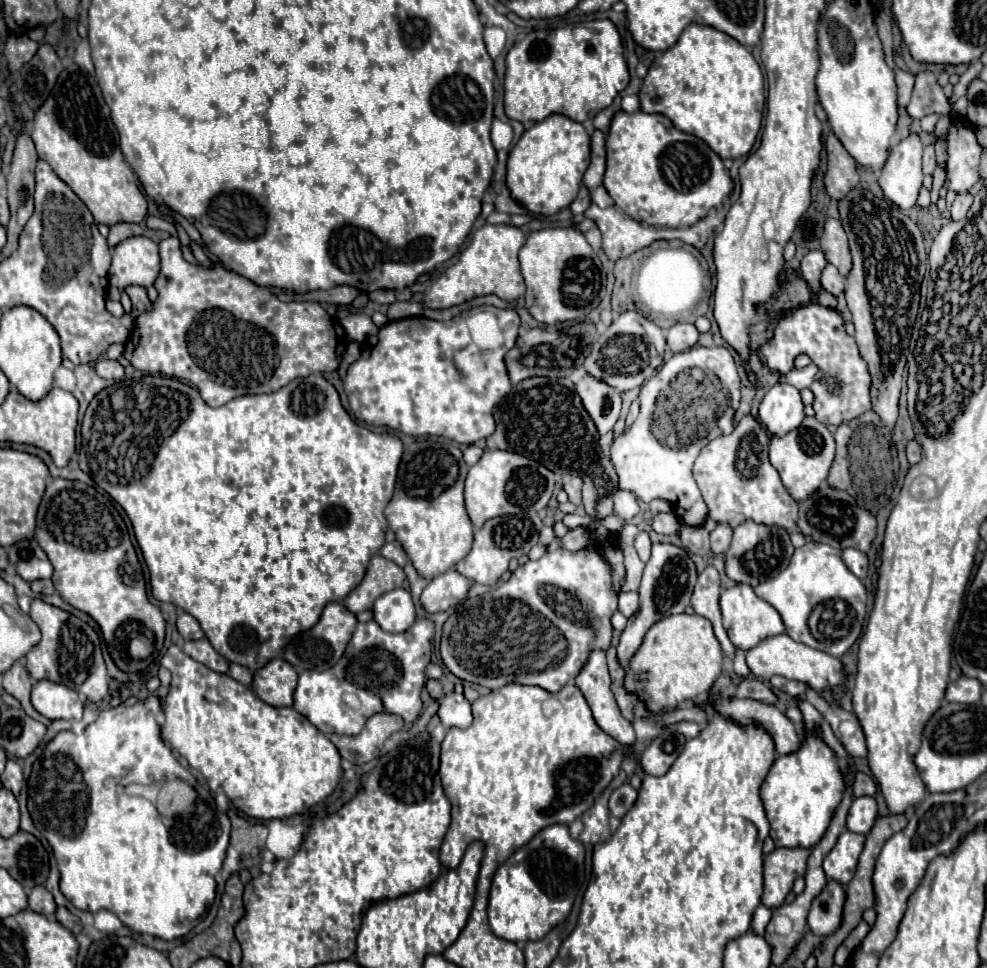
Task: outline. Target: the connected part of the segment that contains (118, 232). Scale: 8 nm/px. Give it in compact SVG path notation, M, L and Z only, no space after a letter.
M126 222L114 224L114 226L110 226L108 246L110 246L110 248L116 248L116 244L120 244L122 240L132 238L132 236L142 236L142 234L144 234L144 230L142 230L138 224L126 224Z

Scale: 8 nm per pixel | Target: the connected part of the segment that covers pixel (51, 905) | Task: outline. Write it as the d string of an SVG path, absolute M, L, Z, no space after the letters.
M44 886L32 888L32 892L28 896L28 906L30 906L30 910L40 912L44 916L54 916L54 912L56 912L56 902Z

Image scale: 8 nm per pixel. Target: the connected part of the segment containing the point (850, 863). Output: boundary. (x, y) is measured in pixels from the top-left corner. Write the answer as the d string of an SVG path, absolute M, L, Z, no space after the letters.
M842 832L836 846L830 850L830 854L824 858L824 872L832 880L840 884L848 884L854 876L858 856L864 848L866 836L864 834L854 834L854 832Z

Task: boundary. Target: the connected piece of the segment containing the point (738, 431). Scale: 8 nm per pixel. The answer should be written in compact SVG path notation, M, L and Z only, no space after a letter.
M744 416L738 422L738 426L732 430L732 434L720 436L702 448L700 456L694 462L694 480L702 490L704 502L708 506L708 516L718 524L728 524L730 528L738 528L746 520L754 520L756 524L772 524L772 526L784 528L786 532L800 532L796 524L798 502L788 494L788 490L780 482L776 468L768 462L768 442L770 442L770 436L766 428L756 418Z

